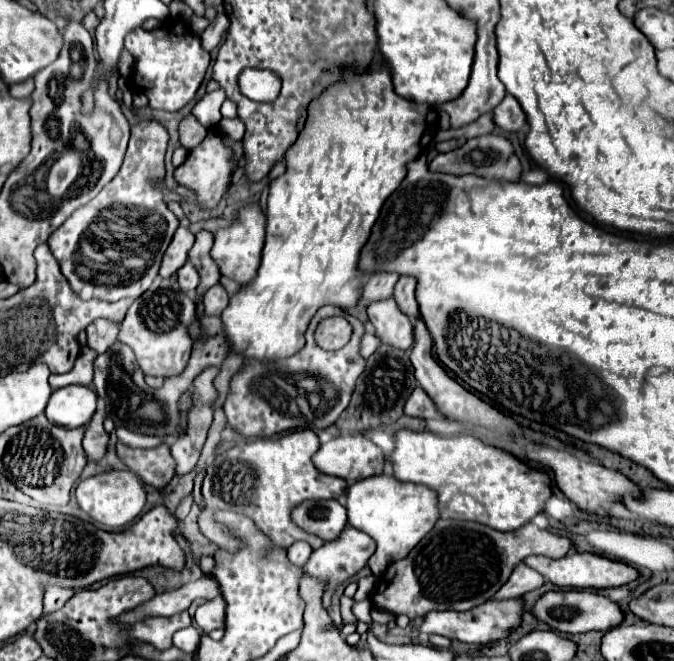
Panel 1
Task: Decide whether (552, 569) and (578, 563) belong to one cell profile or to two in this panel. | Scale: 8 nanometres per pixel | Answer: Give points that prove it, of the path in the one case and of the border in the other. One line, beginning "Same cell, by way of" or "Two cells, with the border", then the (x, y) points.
Same cell, by way of (566, 572)

